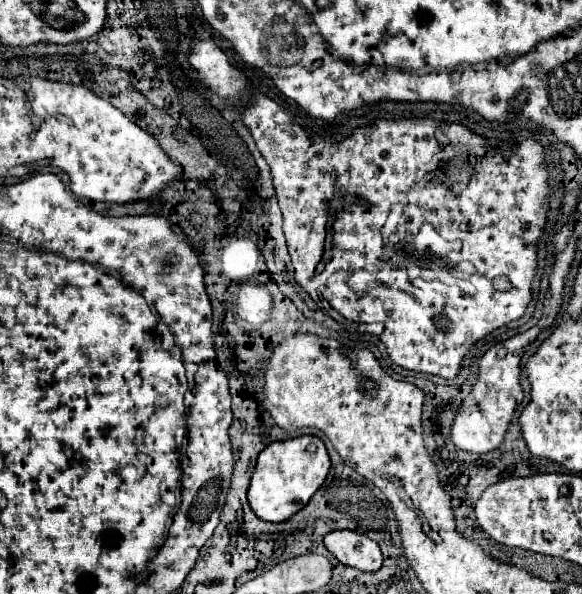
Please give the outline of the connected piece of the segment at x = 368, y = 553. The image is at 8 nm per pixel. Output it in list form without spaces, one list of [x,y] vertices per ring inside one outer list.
[[[336,530],[324,536],[328,552],[346,566],[362,572],[376,572],[382,566],[382,552],[374,540],[352,530]]]

